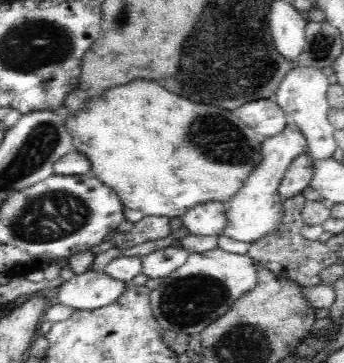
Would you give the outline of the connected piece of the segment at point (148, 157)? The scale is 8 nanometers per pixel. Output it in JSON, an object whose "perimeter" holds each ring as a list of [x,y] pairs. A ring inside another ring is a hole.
{"perimeter":[[[134,79],[123,85],[117,85],[117,87],[107,89],[107,91],[103,93],[103,97],[97,96],[90,100],[84,100],[76,114],[67,116],[65,127],[71,134],[74,149],[82,153],[90,163],[90,173],[97,179],[100,179],[105,185],[113,188],[118,193],[125,207],[137,209],[137,211],[141,211],[144,216],[181,218],[182,215],[192,207],[207,203],[208,201],[229,203],[232,195],[238,192],[243,181],[247,179],[247,176],[250,176],[250,173],[260,162],[262,158],[260,147],[263,138],[259,134],[256,134],[253,128],[244,124],[237,115],[238,111],[227,111],[227,109],[221,109],[221,107],[217,107],[217,105],[195,103],[195,101],[189,101],[189,99],[185,99],[185,97],[179,97],[179,95],[167,91],[165,87],[161,87],[157,81]],[[205,125],[215,125],[215,127],[209,129],[207,133],[203,133]]]}

